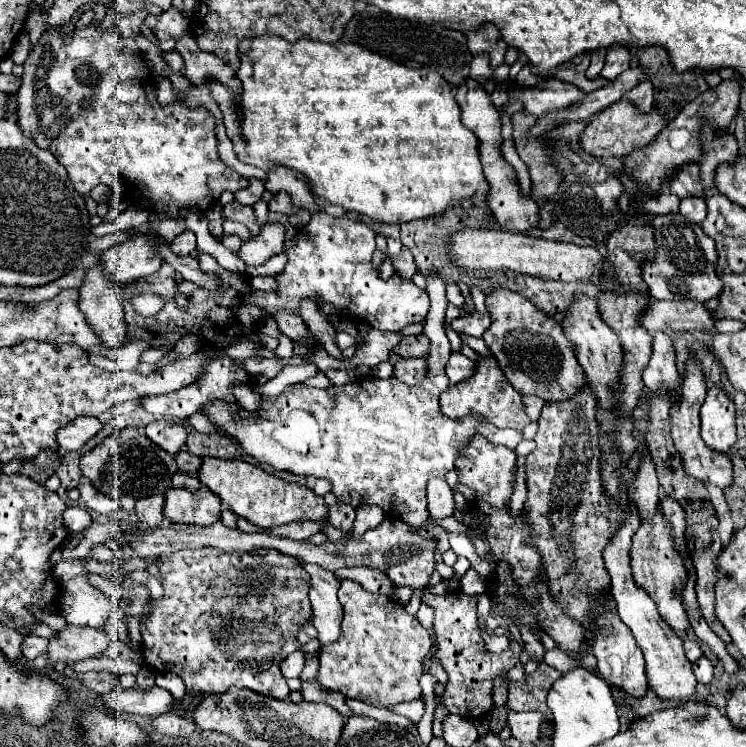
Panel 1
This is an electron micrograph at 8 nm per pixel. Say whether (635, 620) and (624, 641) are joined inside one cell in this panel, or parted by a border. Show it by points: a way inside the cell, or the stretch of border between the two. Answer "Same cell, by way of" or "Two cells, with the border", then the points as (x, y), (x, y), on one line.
Two cells, with the border (610, 598), (615, 600), (620, 620), (630, 628), (638, 646), (643, 652), (649, 687)

